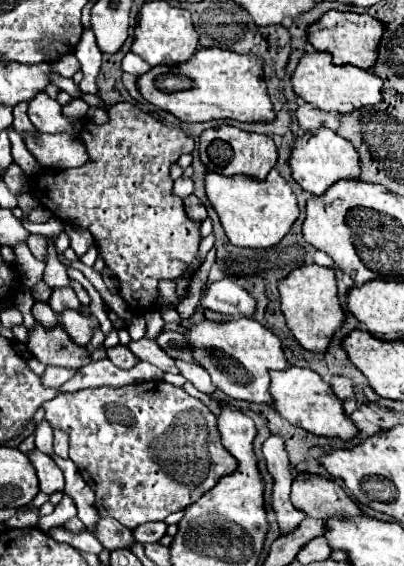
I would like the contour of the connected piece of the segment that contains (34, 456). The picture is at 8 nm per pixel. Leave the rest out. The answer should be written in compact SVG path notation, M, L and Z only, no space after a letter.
M32 449L26 455L36 469L36 475L38 475L38 481L40 481L40 491L50 495L54 491L64 489L64 477L62 477L62 471L58 469L58 465L54 463L54 459L40 453L38 449Z

